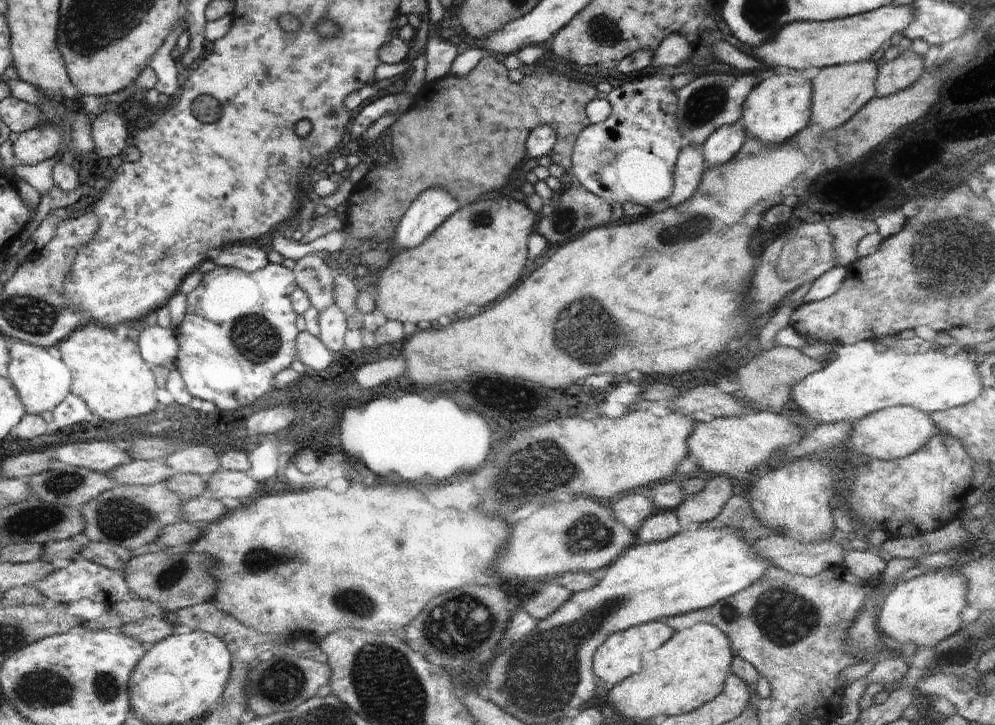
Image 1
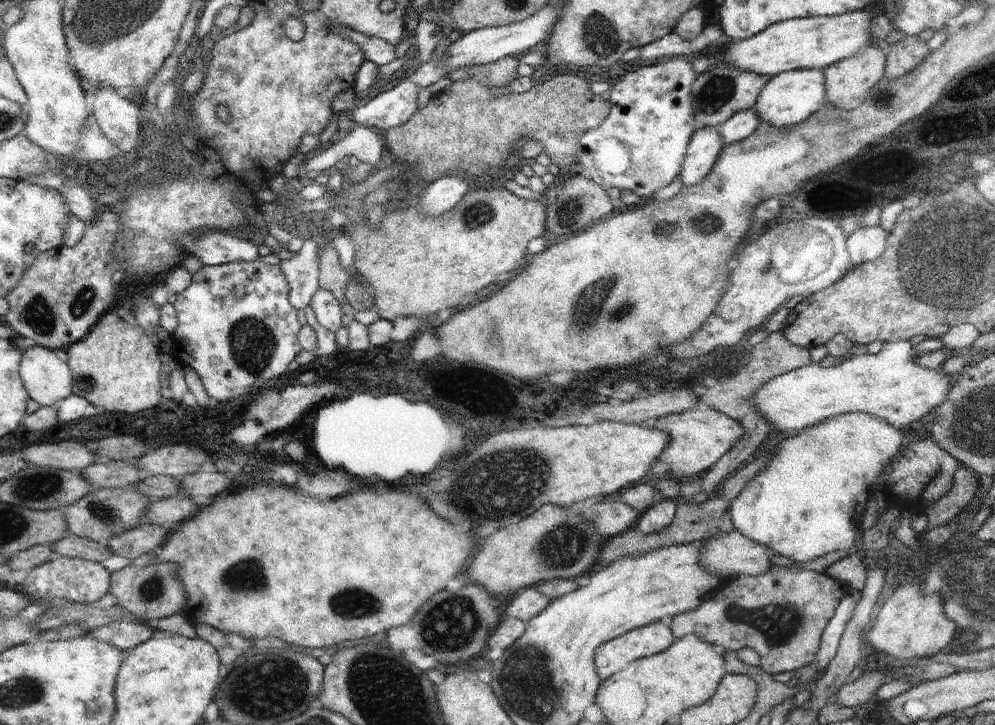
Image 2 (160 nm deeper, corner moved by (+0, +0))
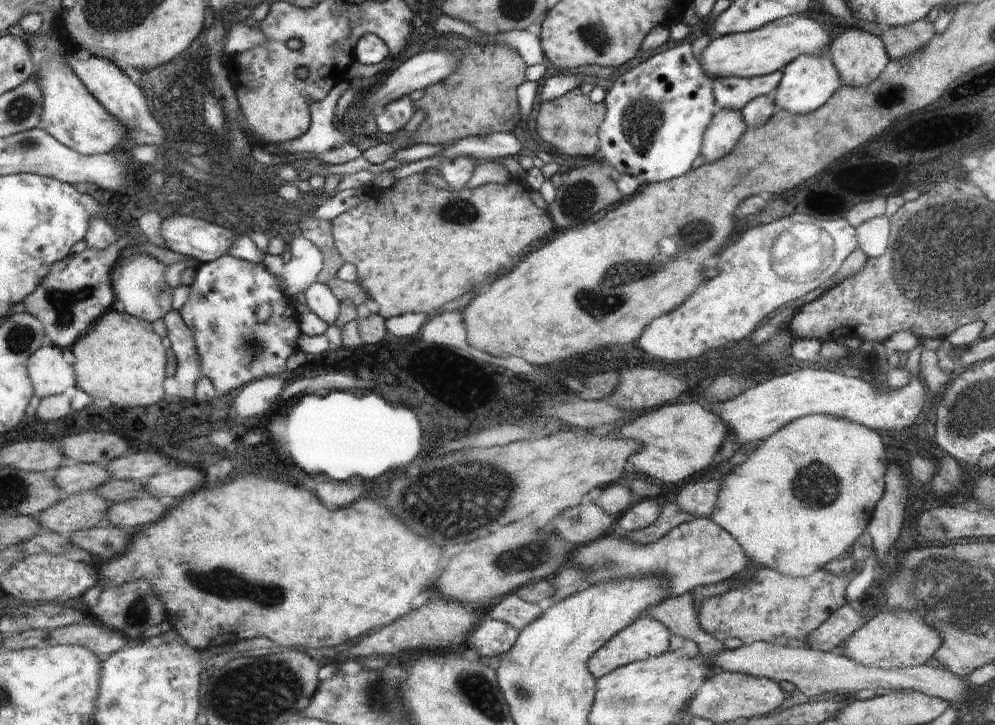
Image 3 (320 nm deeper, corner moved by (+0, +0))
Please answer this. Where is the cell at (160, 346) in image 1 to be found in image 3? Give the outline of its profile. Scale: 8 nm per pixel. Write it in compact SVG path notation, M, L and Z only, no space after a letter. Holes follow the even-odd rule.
M130 252L118 264L113 274L113 285L118 302L122 302L124 310L133 317L139 317L153 323L165 317L172 310L172 294L174 289L164 279L166 264L149 254Z

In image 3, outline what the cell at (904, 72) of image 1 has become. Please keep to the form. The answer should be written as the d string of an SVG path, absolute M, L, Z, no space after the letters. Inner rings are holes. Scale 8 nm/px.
M927 16L905 25L882 27L882 29L880 38L891 59L913 53L935 33L934 23Z

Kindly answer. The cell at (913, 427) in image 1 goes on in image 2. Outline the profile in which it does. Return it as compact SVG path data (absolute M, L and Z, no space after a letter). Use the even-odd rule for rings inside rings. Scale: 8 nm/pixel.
M868 413L838 415L799 433L780 434L780 446L766 468L751 478L742 492L731 500L732 524L745 537L798 564L820 558L832 550L854 551L866 504L877 489L874 484L877 486L894 461L902 437L902 431Z

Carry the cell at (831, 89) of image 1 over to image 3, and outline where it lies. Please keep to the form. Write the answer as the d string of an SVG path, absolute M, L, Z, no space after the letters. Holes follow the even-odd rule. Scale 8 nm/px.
M853 25L847 26L847 29L838 36L832 37L828 50L843 80L843 85L865 87L881 75L891 59L880 36Z

